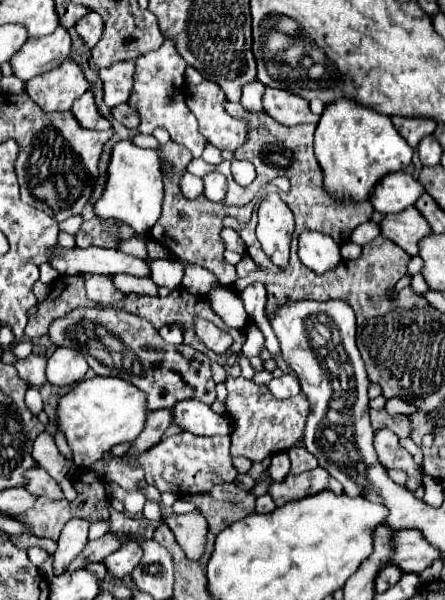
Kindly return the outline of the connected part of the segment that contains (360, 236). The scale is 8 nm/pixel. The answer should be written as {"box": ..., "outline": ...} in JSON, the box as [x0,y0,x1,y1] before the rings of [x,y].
{"box":[348,222,380,246],"outline":[[[364,222],[362,226],[358,226],[358,230],[354,230],[354,234],[350,234],[348,240],[358,244],[358,246],[364,246],[378,234],[380,234],[380,228],[374,222]]]}

